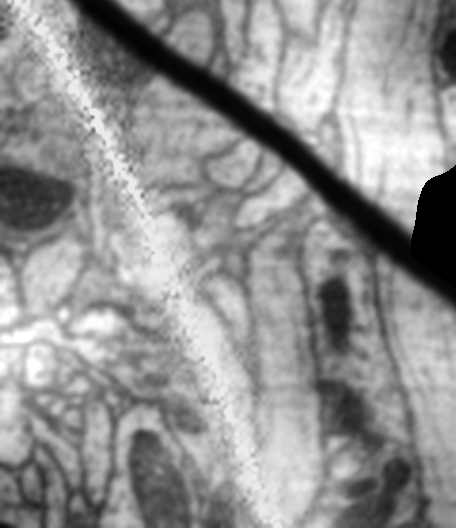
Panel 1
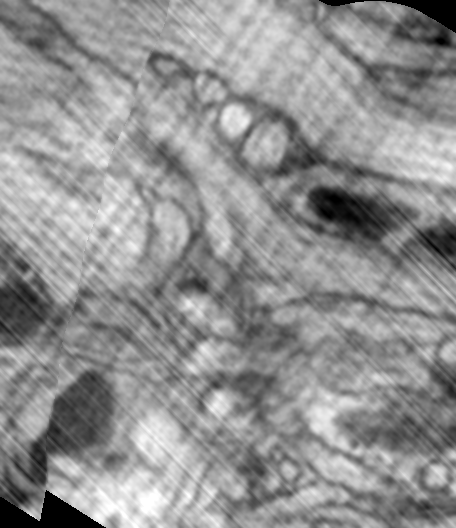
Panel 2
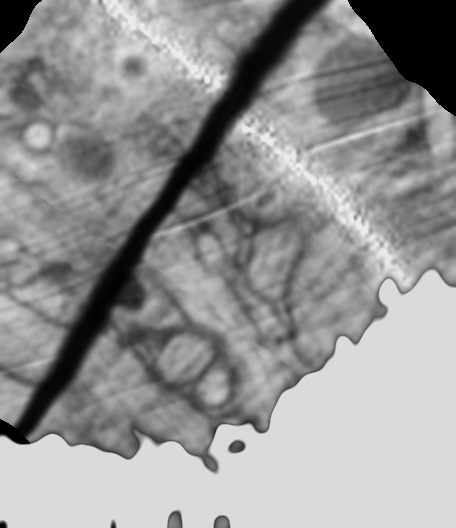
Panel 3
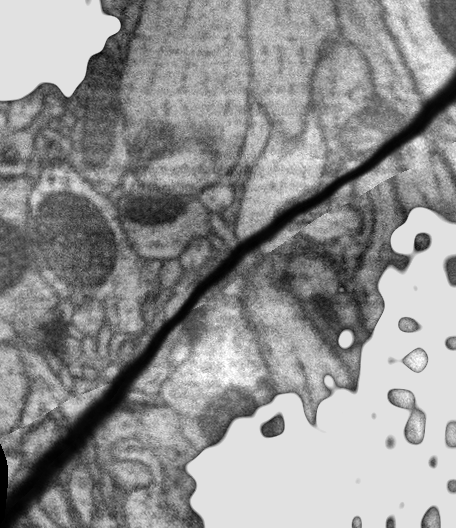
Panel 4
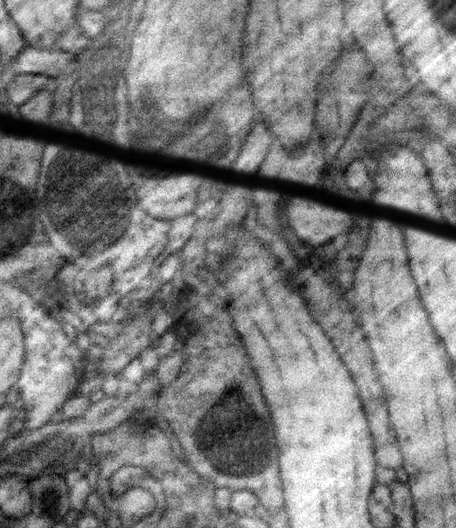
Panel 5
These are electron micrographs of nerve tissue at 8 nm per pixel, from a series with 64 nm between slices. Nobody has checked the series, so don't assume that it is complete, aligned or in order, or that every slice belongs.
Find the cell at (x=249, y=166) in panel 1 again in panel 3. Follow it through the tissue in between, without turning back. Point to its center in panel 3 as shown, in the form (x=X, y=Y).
(x=274, y=249)

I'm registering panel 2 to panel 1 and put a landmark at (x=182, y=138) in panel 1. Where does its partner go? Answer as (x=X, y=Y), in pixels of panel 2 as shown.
(x=123, y=263)

